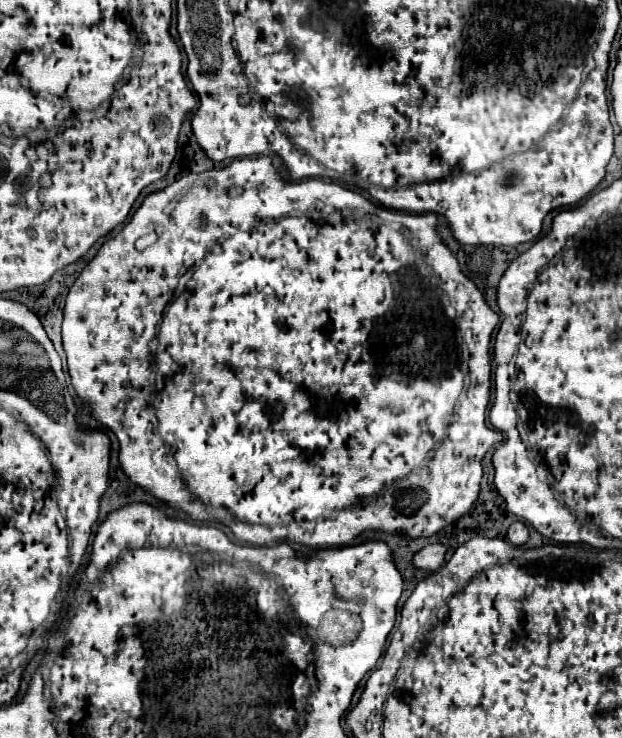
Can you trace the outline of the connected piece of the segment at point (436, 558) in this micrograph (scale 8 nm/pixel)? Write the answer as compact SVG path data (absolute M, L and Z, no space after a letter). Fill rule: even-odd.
M435 543L435 545L425 545L421 551L413 555L413 565L423 571L437 571L445 561L445 547Z

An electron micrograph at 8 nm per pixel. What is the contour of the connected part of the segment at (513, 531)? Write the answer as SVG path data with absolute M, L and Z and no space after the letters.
M515 521L515 523L509 527L509 533L507 533L507 537L509 537L509 541L511 541L513 545L523 545L523 543L527 541L527 537L529 537L525 523L521 523L521 521Z

